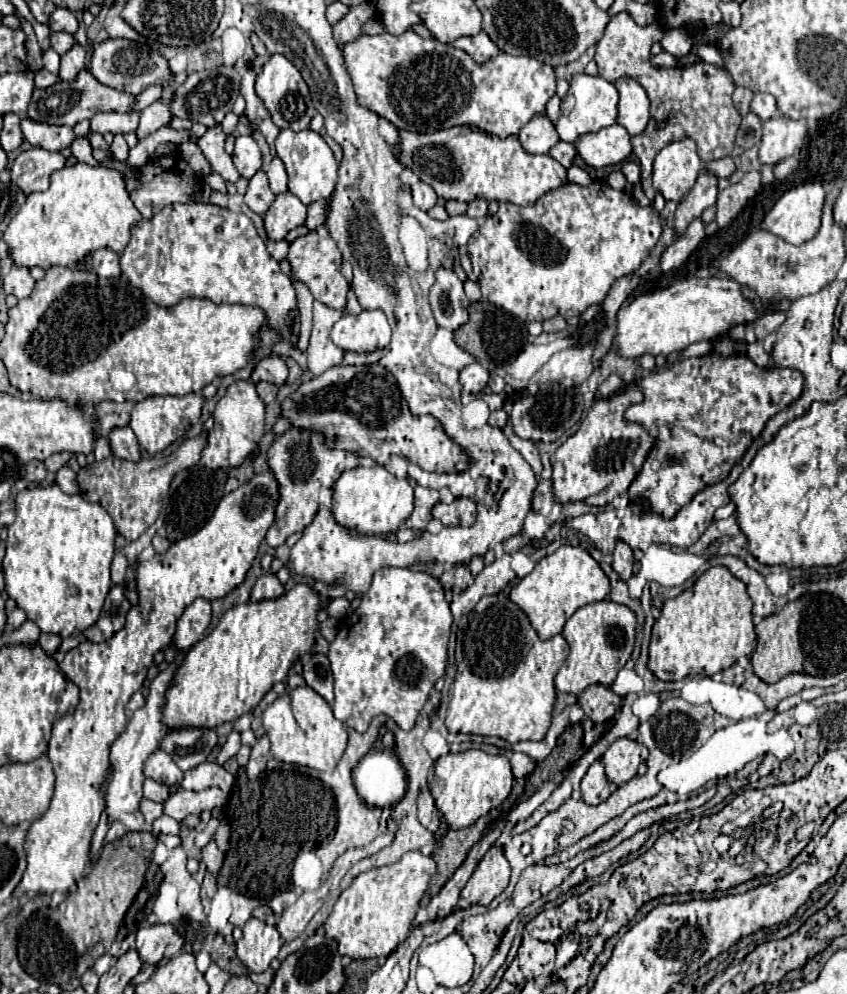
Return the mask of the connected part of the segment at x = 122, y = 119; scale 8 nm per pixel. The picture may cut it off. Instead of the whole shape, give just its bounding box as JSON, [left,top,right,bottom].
[86,113,138,139]

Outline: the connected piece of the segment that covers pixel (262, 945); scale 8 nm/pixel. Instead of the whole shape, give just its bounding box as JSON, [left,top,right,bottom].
[236,917,282,973]

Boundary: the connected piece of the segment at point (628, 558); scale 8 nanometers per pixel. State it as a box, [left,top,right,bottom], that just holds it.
[612,543,632,581]

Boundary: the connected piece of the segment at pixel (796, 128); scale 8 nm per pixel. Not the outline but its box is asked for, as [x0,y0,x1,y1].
[758,117,806,167]

